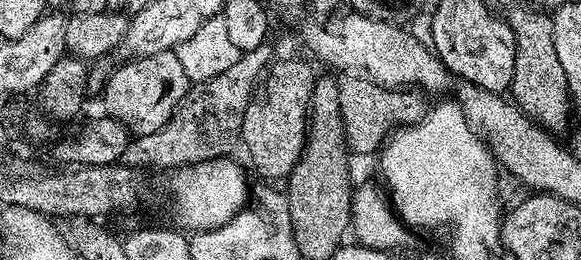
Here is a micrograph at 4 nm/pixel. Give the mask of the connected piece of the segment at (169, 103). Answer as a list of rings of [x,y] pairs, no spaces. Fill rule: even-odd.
[[[175,51],[124,60],[103,89],[106,116],[126,125],[132,134],[155,133],[166,127],[189,90],[185,69]]]

